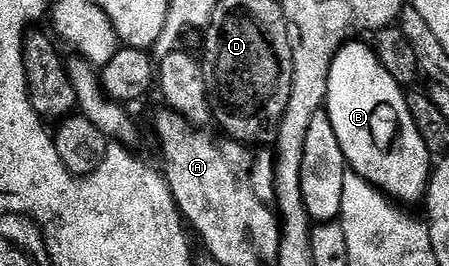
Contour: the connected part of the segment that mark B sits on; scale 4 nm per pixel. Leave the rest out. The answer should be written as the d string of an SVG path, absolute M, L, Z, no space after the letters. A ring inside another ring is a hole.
M362 39L347 41L332 63L324 111L332 119L336 139L340 139L340 151L344 151L346 164L353 172L365 178L375 188L381 189L395 202L421 202L426 195L426 186L430 183L432 155L428 147L424 147L424 139L420 139L416 123L412 123L412 111L408 111L403 86L398 85L396 79L392 79L392 75L388 75L373 48L367 42L365 45L358 40Z

